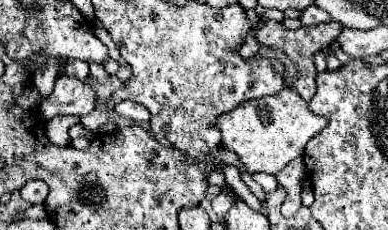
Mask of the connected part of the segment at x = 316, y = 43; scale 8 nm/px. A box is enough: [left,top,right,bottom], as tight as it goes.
[257,21,343,101]

